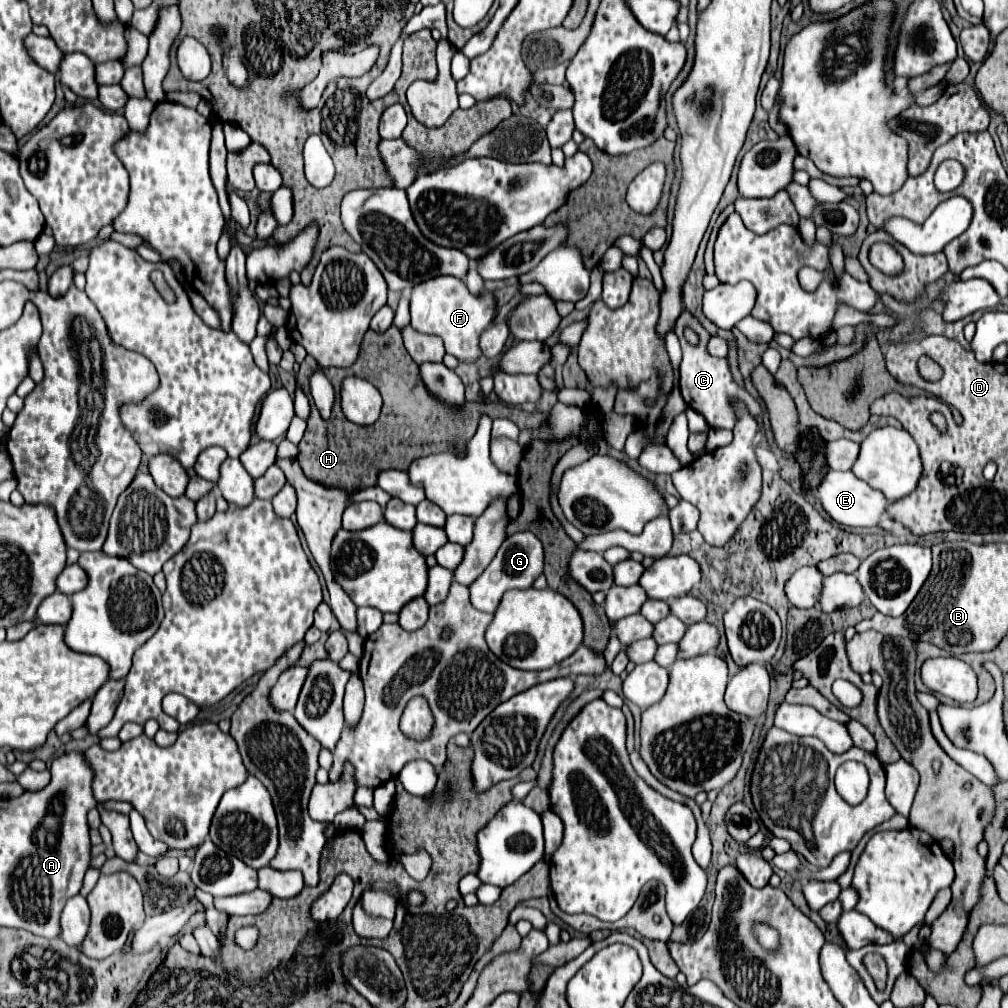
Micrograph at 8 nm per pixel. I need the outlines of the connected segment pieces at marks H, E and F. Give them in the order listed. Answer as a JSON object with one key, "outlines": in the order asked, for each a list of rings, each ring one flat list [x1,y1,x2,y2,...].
{"outlines":[[[392,326,384,334,368,330,364,334,364,344,360,346,358,360,344,370,344,374,360,376,372,382,384,398,382,414,372,426,356,426,348,422,336,406,330,420,322,420,320,412,312,404,308,428,298,444,298,456,302,472,322,486,338,486,344,490,360,490,376,486,380,470,408,470,410,462,428,454,444,452,450,446,464,444,474,436,480,414,494,418,508,418,518,428,538,428,546,414,528,414,520,408,492,402,466,402,462,408,450,408,432,398,418,378,418,364,412,362,410,354,404,350,400,330]],[[850,470,848,472,826,472,824,480,816,488,816,496,828,514,830,520,834,520,840,526,846,528,864,528,864,526,876,526,880,516,886,512,886,506,890,504,882,492,870,488,866,482,858,480]],[[452,276,430,278,412,288,410,300,412,328,424,334,434,334,444,340,446,354,452,354,460,362,476,362,482,354,478,348,478,338,484,328,488,328,496,316,496,298,492,292,482,292,478,296,468,294,464,280]]]}

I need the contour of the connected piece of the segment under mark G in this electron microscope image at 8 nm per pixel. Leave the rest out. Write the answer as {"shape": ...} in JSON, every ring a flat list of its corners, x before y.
{"shape":[[516,532,504,540,494,560,488,564,488,568,470,584,470,602,480,612,494,612,498,608,498,602,506,590,512,588,530,588,538,574,542,574,544,566,544,552,542,542,534,532]]}

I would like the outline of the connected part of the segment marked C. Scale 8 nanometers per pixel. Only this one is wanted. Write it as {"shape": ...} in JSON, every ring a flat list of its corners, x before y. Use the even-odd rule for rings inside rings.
{"shape":[[682,312,682,316,678,318,676,322,676,336,682,344,682,352,684,352,684,358,682,358,682,364,680,364,680,390,682,390,682,398,686,400,686,404,690,408,694,408,696,412,700,412,706,422,712,426,712,428,726,428,726,430,732,430,734,424,736,424,736,412,732,408,732,400,738,400,742,402,744,406,748,406,750,414,754,414,754,406,760,406,742,386,736,386,736,382,732,380,732,374,728,370,728,362,726,358,714,358,706,352,706,344,708,344,708,332,700,326,700,322,696,318,692,318,690,312],[684,328,690,328,698,334,698,344,692,346,686,338,684,338]]}

